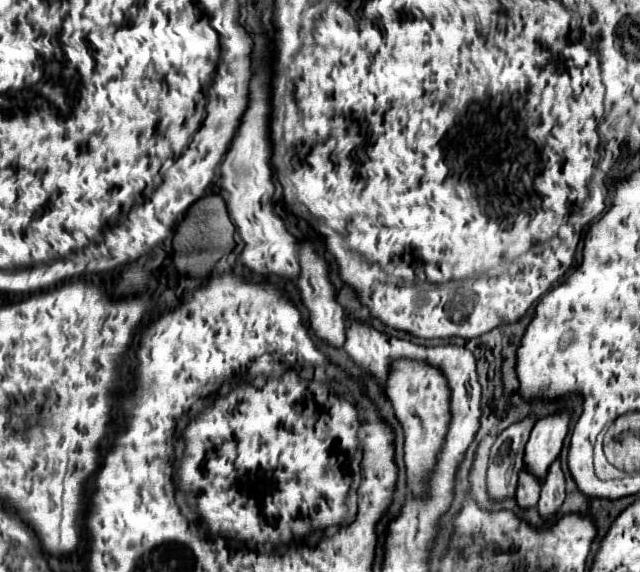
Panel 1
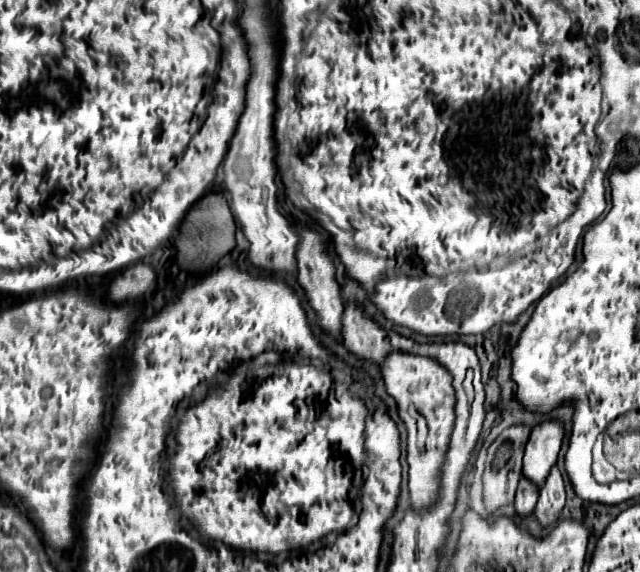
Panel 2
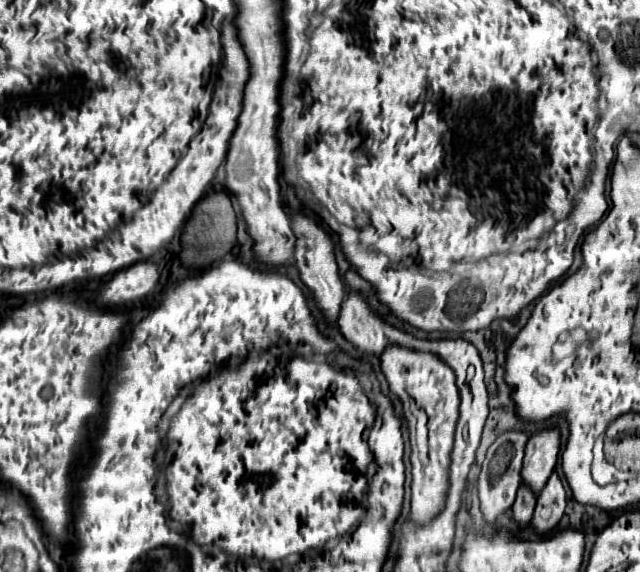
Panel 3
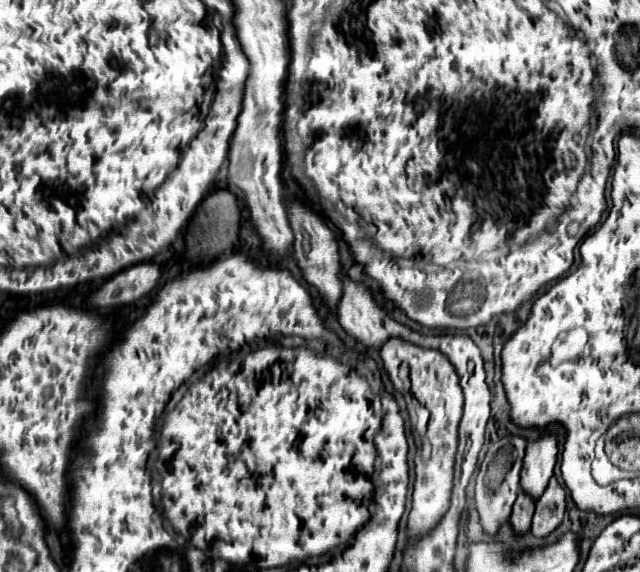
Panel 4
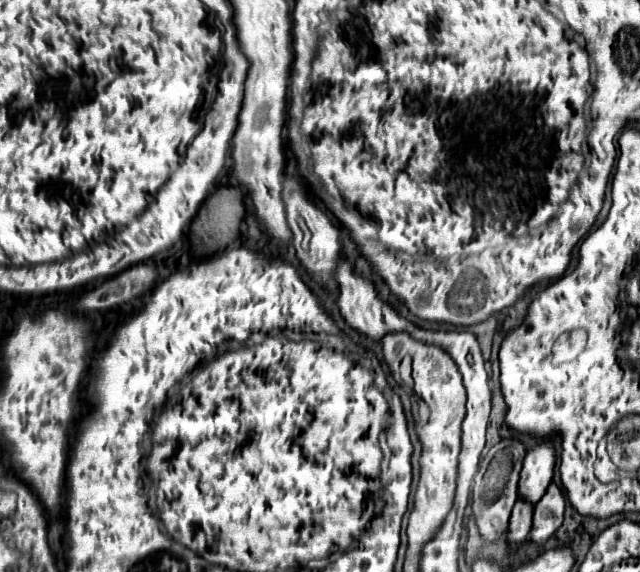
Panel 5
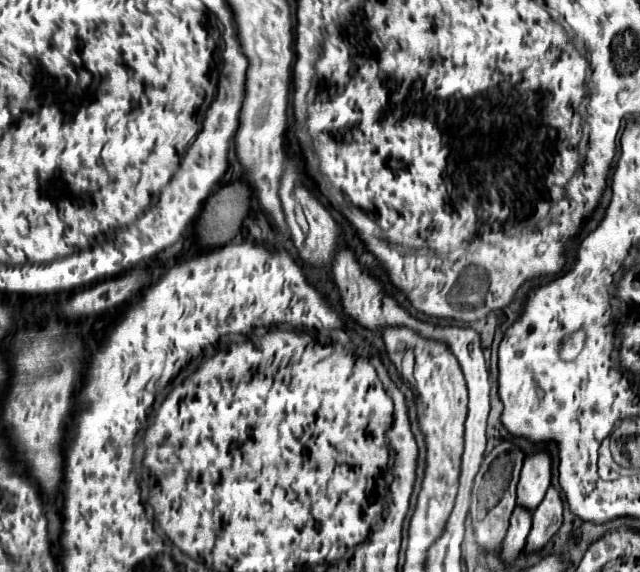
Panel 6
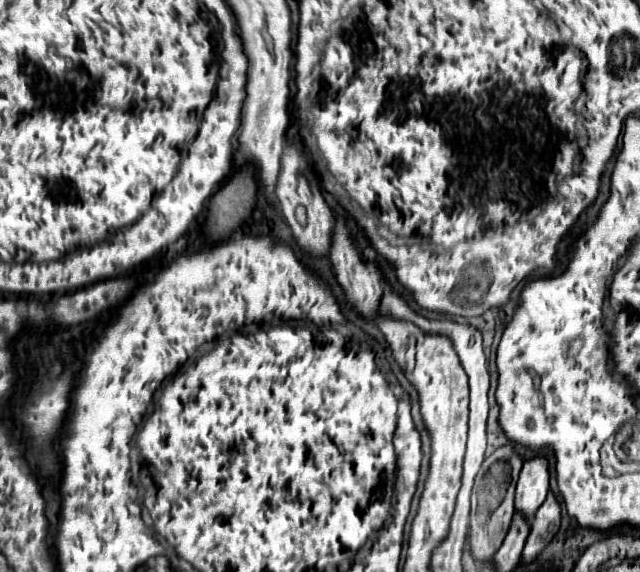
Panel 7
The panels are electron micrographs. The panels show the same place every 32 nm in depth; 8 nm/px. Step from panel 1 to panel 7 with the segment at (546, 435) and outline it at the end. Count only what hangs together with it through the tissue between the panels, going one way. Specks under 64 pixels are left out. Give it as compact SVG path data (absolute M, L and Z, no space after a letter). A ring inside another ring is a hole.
M532 458L522 466L520 480L516 486L516 512L532 518L542 506L548 494L548 462L544 458Z

